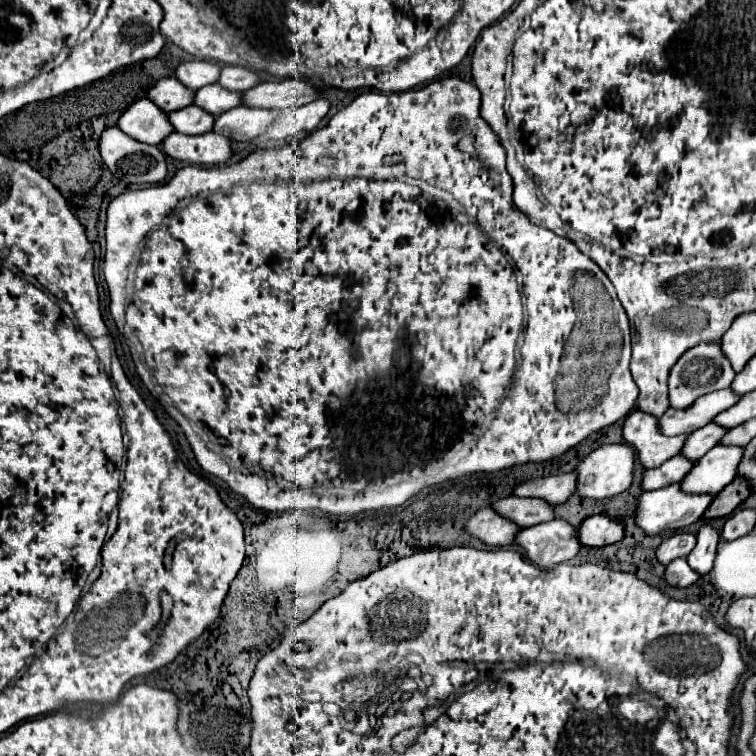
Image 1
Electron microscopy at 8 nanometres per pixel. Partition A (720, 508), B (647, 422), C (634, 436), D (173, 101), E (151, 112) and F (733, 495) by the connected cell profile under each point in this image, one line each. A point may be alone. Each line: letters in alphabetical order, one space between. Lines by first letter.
A F
B C
D
E

